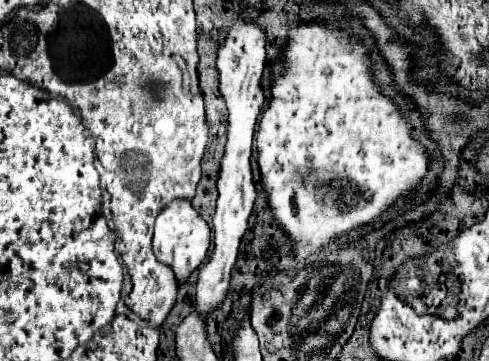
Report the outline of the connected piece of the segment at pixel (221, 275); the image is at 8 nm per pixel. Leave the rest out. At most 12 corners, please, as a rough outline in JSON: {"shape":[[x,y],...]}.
{"shape":[[237,21],[217,51],[229,127],[215,249],[197,311],[229,289],[255,203],[251,143],[265,103],[265,33]]}

